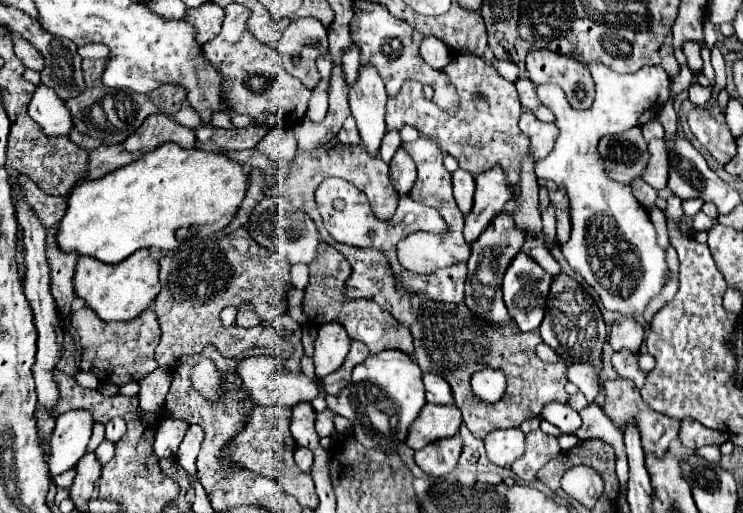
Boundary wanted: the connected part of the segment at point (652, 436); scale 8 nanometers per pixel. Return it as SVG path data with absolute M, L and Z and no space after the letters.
M617 379L617 381L605 381L603 387L601 387L601 409L603 413L613 421L613 425L617 429L623 429L627 423L635 421L637 423L637 429L639 429L639 435L641 435L641 445L643 445L643 451L645 453L653 453L655 457L663 457L667 453L667 445L671 439L677 439L679 435L679 425L681 421L677 421L675 417L667 417L663 413L657 413L653 411L639 395L637 387L631 383L631 381L623 381L623 379Z

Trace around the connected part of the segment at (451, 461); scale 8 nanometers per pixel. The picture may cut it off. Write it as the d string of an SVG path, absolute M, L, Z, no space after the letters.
M461 435L437 439L437 441L425 445L423 449L415 451L415 461L425 473L443 477L455 469L459 455L461 455L461 447L463 447Z

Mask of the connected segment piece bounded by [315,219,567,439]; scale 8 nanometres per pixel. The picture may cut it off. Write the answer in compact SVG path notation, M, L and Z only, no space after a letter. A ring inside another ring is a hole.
M315 221L321 241L333 245L337 251L345 255L349 261L353 273L347 281L345 295L347 297L365 297L365 299L383 299L383 309L389 311L399 323L411 329L415 351L413 355L417 357L417 363L423 371L431 371L447 379L453 389L453 397L457 407L463 413L463 421L469 427L469 431L485 439L487 433L495 429L509 429L509 427L519 427L525 419L529 417L539 417L541 407L549 401L567 401L565 393L565 383L567 383L567 365L555 363L547 365L537 359L535 347L543 341L539 331L521 331L513 319L509 319L503 325L495 325L489 321L483 321L477 315L469 311L465 303L439 303L433 301L425 295L411 293L403 287L397 285L387 257L377 251L377 249L359 249L351 245L337 243L325 227ZM477 365L501 369L507 379L507 393L503 395L501 401L497 403L485 403L479 397L475 397L471 389L471 375L477 371Z

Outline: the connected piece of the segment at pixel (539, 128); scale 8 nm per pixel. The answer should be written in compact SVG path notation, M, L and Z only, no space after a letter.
M523 113L519 119L519 129L531 139L531 155L533 161L541 161L547 157L557 141L557 127L555 123L543 123L535 119L533 113Z

